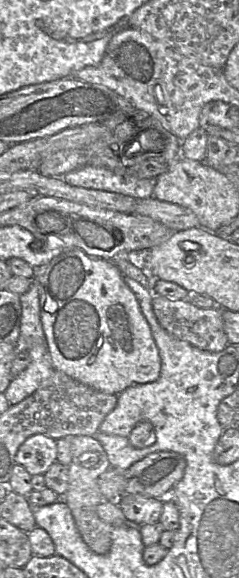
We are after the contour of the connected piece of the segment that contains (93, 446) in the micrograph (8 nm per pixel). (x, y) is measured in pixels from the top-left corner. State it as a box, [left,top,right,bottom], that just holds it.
[61,435,115,554]

